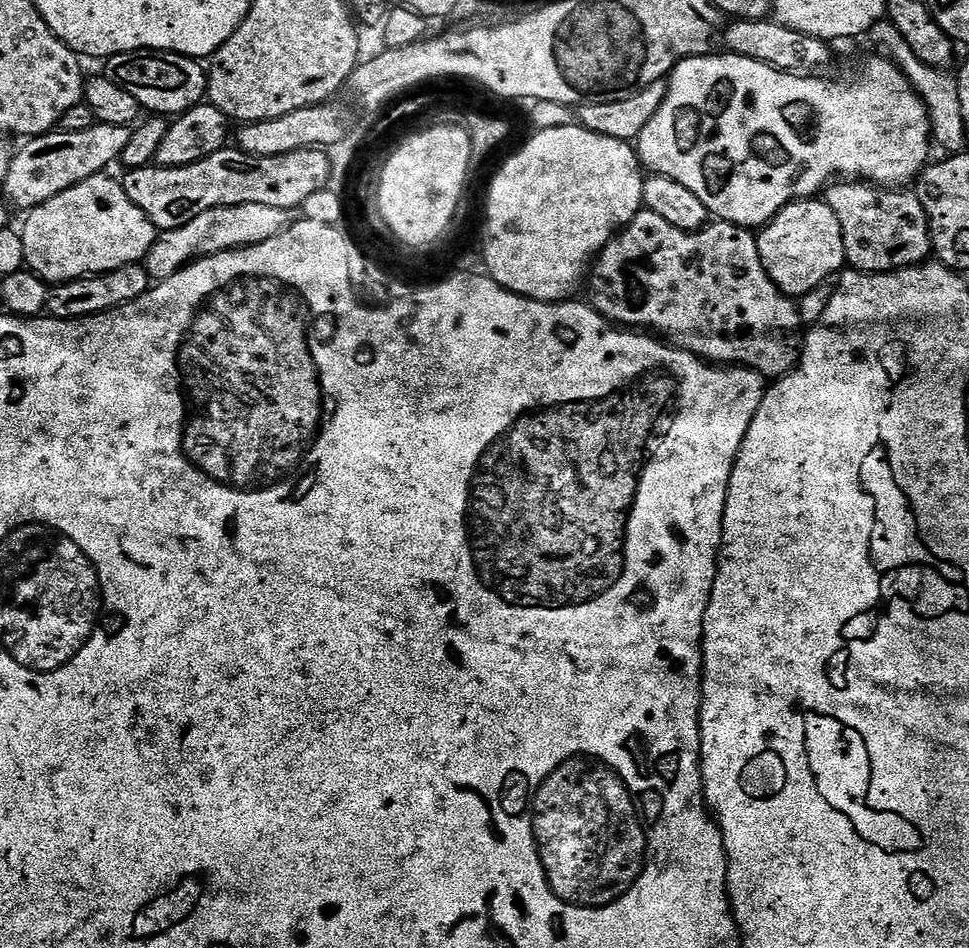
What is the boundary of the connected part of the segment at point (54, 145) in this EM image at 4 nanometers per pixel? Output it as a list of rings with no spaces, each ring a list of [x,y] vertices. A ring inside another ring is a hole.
[[[96,123],[90,130],[62,132],[53,130],[44,136],[33,136],[19,145],[10,162],[10,174],[2,185],[3,199],[13,209],[31,210],[45,204],[50,198],[62,194],[91,176],[99,176],[119,161],[126,142],[130,142],[132,128]],[[16,207],[16,208],[15,208]]]

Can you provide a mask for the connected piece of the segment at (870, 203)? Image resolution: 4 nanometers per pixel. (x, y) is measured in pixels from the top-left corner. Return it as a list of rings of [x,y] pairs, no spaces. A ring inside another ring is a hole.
[[[833,182],[826,189],[826,203],[834,214],[838,214],[844,259],[849,269],[890,272],[898,268],[911,268],[929,259],[932,236],[928,233],[924,207],[915,191],[877,186],[871,182]]]

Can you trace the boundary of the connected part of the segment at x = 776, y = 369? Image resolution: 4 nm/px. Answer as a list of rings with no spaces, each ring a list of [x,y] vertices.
[[[641,210],[591,265],[586,280],[587,303],[609,322],[651,330],[667,343],[717,366],[747,366],[764,378],[785,376],[796,367],[802,347],[800,309],[797,301],[778,290],[766,274],[756,237],[755,231],[723,222],[709,222],[696,232],[678,230],[658,214]]]

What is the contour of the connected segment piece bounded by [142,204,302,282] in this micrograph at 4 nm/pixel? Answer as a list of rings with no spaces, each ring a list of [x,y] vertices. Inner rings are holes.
[[[239,204],[206,210],[198,214],[198,218],[190,218],[186,226],[178,226],[169,232],[160,232],[156,241],[150,246],[148,255],[142,261],[148,272],[149,281],[159,282],[170,278],[178,270],[182,270],[193,260],[203,256],[213,256],[219,252],[233,252],[236,248],[249,248],[255,244],[266,242],[278,234],[282,234],[289,224],[301,219],[300,208],[279,208],[278,206],[254,206]]]

